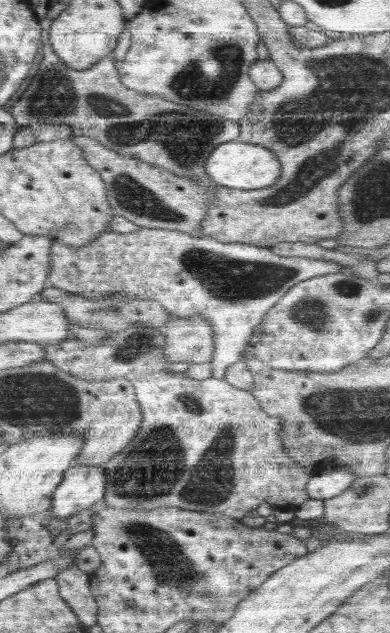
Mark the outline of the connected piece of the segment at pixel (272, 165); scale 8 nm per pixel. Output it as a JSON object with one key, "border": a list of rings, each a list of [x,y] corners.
{"border":[[[228,141],[212,151],[204,165],[209,179],[222,187],[237,190],[260,189],[272,185],[280,175],[281,165],[276,154],[259,144]]]}

